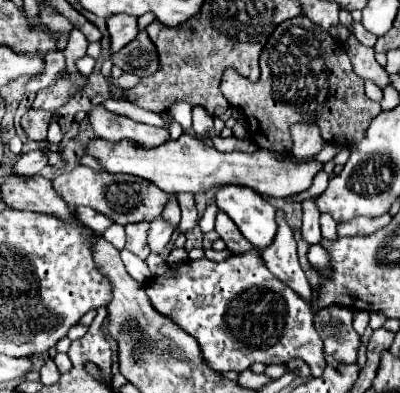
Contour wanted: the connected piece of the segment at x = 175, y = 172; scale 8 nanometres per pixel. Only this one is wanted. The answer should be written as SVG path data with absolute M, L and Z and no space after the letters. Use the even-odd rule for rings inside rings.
M183 133L175 141L167 141L165 145L143 149L143 145L137 145L133 141L119 141L111 143L105 139L91 139L87 141L85 153L91 157L97 157L101 161L101 167L109 173L129 173L143 179L153 181L159 189L167 193L207 193L221 185L245 185L255 189L261 195L271 197L289 197L297 195L301 191L307 191L311 187L313 175L323 167L321 163L287 163L273 157L267 149L257 149L253 155L249 153L219 153L215 147L205 145L201 139L195 139L187 133Z

